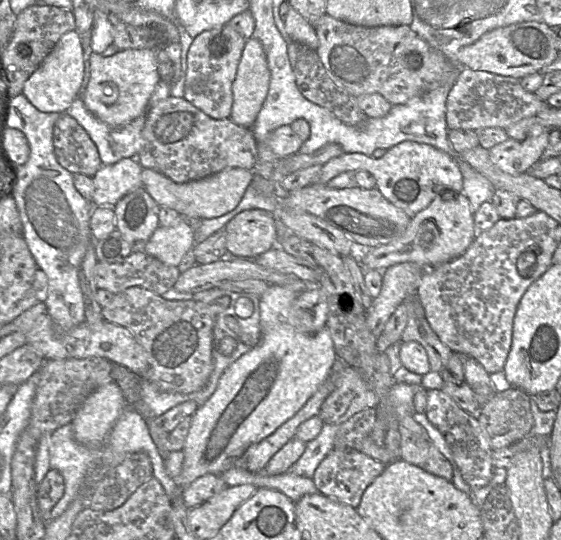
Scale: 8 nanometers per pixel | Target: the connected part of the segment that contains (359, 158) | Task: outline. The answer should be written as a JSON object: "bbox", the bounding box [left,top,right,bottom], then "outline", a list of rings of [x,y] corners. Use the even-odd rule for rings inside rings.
{"bbox":[318,141,463,218],"outline":[[[403,141],[391,147],[378,159],[361,153],[343,153],[322,165],[318,184],[326,185],[340,173],[359,170],[373,175],[381,194],[411,218],[426,209],[437,197],[442,197],[444,191],[457,194],[463,189],[462,173],[455,158],[431,145],[413,141]]]}

